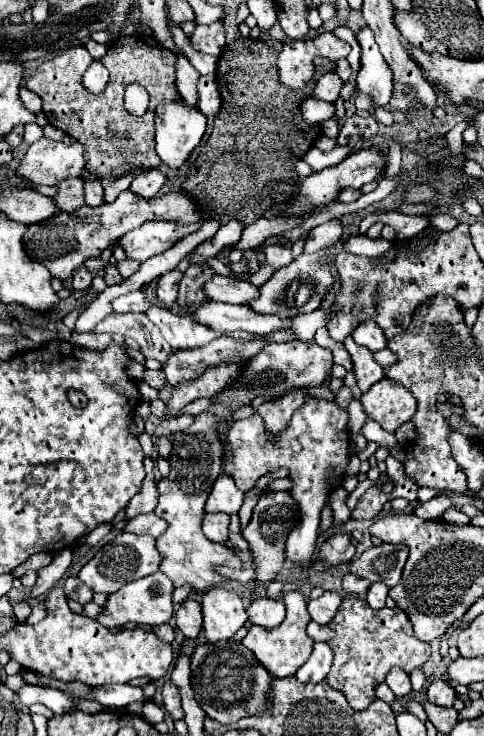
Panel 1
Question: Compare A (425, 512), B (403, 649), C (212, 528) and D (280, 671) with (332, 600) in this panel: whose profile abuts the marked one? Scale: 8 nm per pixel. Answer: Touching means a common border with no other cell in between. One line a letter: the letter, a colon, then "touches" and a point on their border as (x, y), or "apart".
A: apart
B: touches (335, 612)
C: apart
D: touches (307, 610)

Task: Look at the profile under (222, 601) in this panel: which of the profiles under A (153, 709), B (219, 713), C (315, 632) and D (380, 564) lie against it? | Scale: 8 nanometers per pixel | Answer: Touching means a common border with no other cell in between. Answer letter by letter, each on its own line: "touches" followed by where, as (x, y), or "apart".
A: apart
B: touches (218, 641)
C: apart
D: apart

